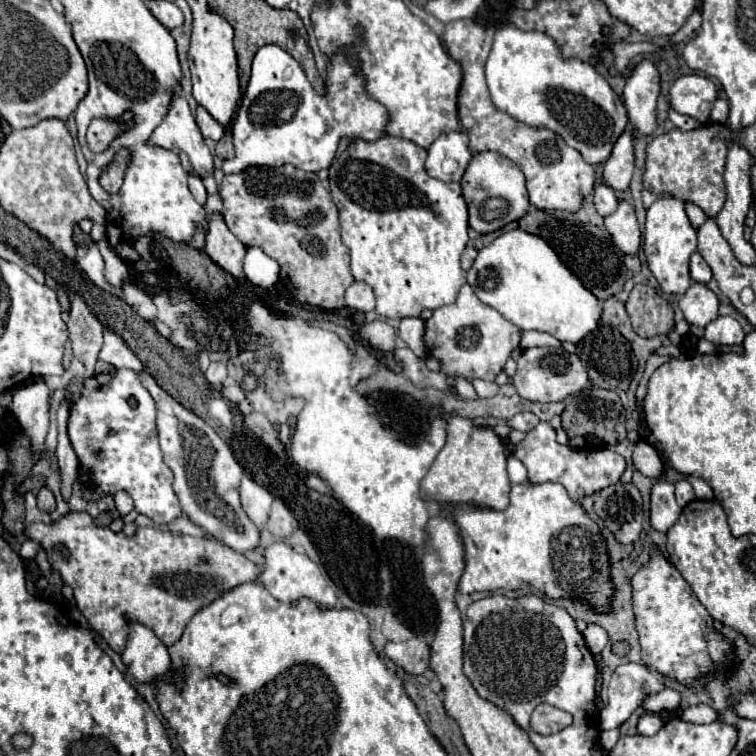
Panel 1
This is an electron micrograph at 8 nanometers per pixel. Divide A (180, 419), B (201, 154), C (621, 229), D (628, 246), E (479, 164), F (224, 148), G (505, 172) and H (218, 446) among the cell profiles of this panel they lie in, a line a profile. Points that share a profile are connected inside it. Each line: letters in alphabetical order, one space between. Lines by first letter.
A H
B
C D
E G
F

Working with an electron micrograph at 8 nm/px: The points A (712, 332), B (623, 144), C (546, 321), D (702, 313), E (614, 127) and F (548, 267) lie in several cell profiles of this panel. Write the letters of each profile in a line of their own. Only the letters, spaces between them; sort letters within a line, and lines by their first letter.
A
B
C F
D
E

